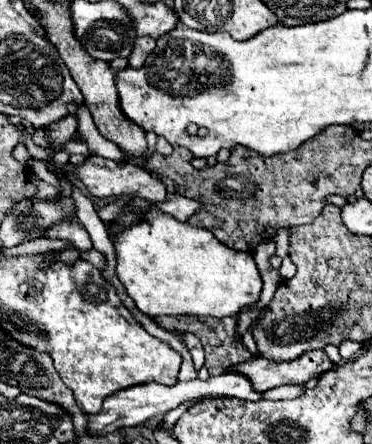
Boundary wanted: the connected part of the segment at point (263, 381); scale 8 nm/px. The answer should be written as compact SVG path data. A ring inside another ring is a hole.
M312 350L290 362L270 362L262 356L254 356L244 364L236 364L232 372L244 372L244 376L252 380L252 388L256 388L256 392L266 392L284 384L304 384L310 378L318 378L330 368L332 362L328 360L326 352Z

